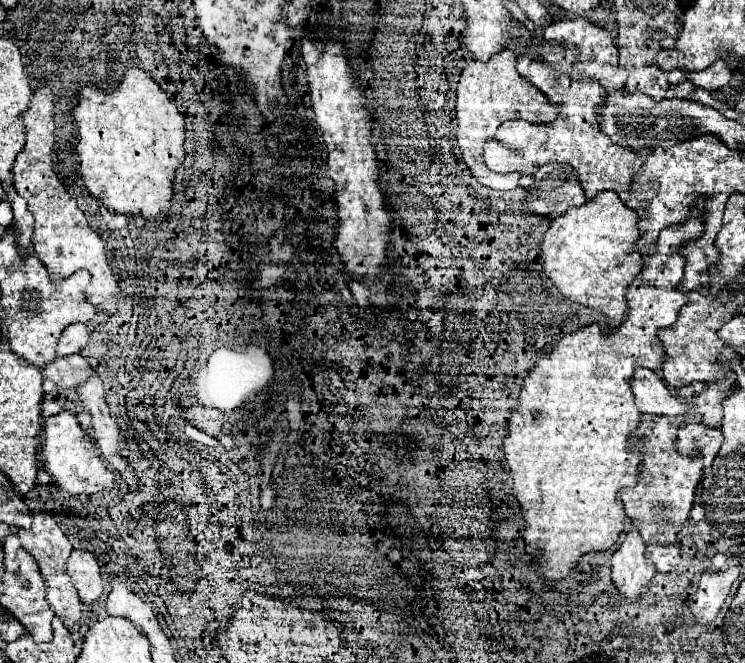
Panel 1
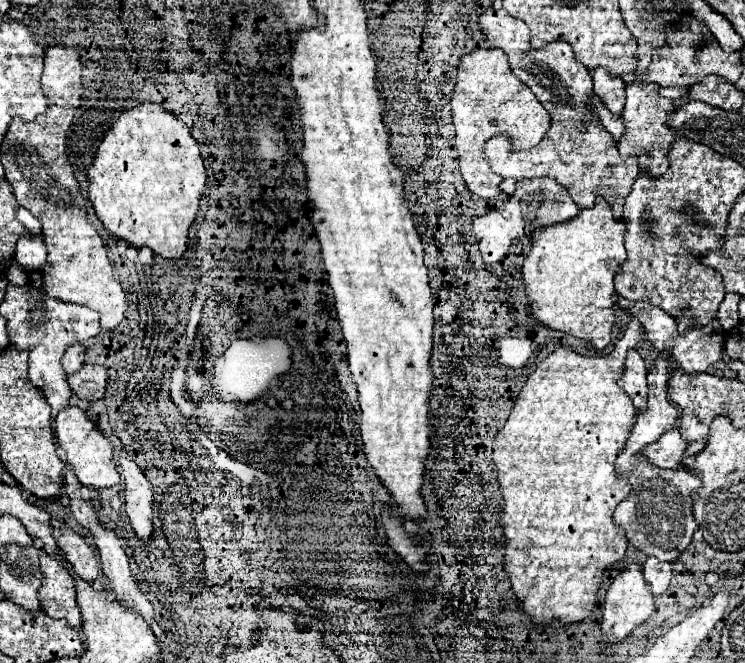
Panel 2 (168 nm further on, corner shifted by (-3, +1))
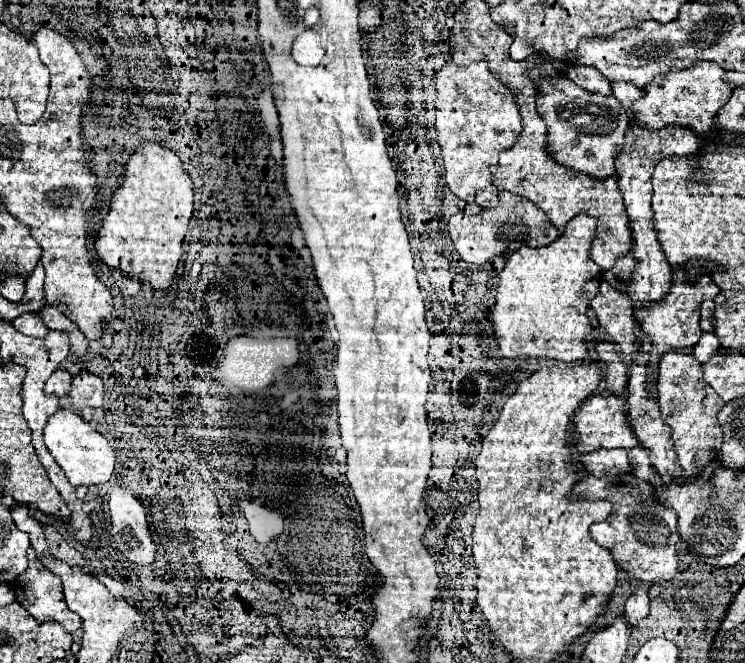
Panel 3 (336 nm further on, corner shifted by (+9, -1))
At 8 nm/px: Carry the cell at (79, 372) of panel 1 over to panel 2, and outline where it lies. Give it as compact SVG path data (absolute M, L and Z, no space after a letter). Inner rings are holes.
M84 364L84 368L80 368L80 372L76 372L76 376L68 378L68 384L78 398L94 402L104 396L106 380L108 380L106 368L94 366L94 364Z

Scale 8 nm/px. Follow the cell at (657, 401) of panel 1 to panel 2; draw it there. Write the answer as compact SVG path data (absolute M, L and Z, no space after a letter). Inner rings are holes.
M630 350L625 361L625 369L619 384L624 392L630 396L632 404L638 410L647 408L648 382L646 379L647 368L645 360L637 350Z

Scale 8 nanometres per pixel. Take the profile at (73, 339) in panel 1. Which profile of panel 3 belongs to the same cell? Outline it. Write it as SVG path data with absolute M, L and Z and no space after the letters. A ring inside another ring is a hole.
M58 368L46 382L46 394L56 394L56 396L64 396L70 392L70 382L72 382L72 376L70 372L66 372L64 368Z

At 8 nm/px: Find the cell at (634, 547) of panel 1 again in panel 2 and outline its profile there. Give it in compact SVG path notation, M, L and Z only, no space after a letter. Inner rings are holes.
M630 564L630 568L620 572L620 576L608 588L602 616L602 642L610 646L624 642L634 632L634 628L644 624L652 616L652 612L654 612L654 596L648 584L644 582L642 568L640 564Z

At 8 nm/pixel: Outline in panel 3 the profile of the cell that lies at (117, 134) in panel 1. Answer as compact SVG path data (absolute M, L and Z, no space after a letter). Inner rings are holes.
M140 142L124 164L122 184L112 192L108 214L96 236L96 252L110 266L126 274L136 274L140 280L152 284L152 288L168 290L182 256L182 240L192 216L192 178L186 174L184 164L176 150L156 142Z

